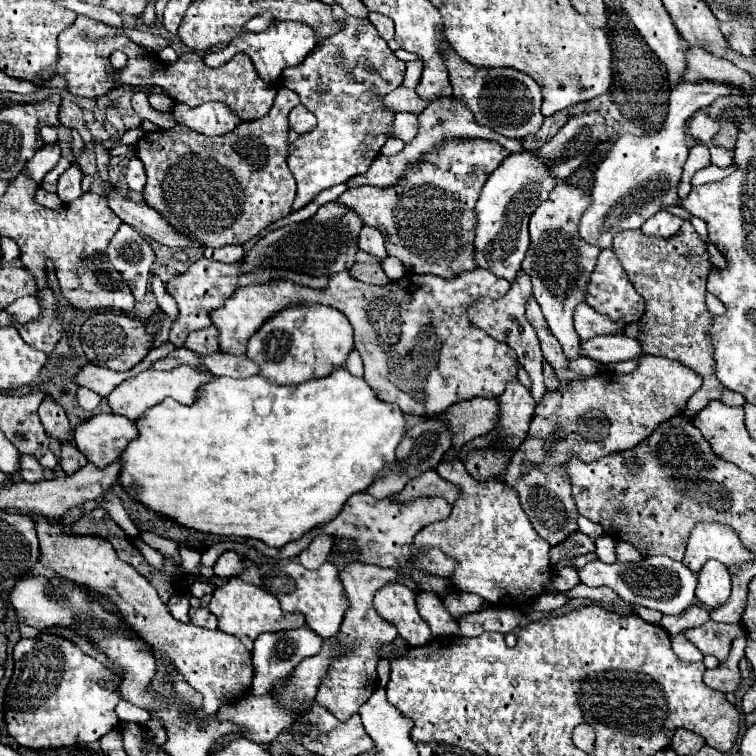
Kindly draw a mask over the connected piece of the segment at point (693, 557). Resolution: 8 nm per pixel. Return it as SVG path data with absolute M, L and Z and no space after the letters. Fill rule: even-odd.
M696 524L684 554L684 564L692 572L700 572L706 560L718 560L726 566L748 562L752 554L740 544L738 534L722 524Z

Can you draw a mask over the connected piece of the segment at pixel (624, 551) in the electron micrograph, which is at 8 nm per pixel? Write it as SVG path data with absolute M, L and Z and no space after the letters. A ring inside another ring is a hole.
M618 542L616 544L616 558L620 562L638 562L642 556L636 552L636 548L628 542Z

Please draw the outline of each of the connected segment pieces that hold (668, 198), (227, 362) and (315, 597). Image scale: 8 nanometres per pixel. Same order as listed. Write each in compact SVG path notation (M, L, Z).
M685 82L670 90L668 114L664 126L652 134L622 134L608 158L598 166L592 188L592 204L580 220L580 236L598 246L612 248L616 232L626 228L640 228L650 216L668 206L680 206L678 184L682 178L682 166L688 158L686 146L686 122L696 110L712 104L722 94L740 94L736 88L728 88L716 82Z
M208 354L208 356L198 356L204 364L206 370L210 370L214 376L232 376L232 378L248 378L258 372L258 366L242 354L242 356L232 356L232 354Z
M286 562L282 566L248 566L242 574L236 578L242 578L244 582L250 582L270 594L274 594L280 600L280 606L284 612L302 612L306 616L306 624L318 634L318 636L334 636L340 630L344 610L348 608L348 602L342 592L342 584L338 580L338 570L332 562L324 562L318 570L306 570L298 562Z

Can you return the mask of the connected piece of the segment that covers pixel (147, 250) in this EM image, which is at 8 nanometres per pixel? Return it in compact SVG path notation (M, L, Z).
M122 224L106 250L106 258L116 270L124 274L136 302L142 302L148 290L150 268L154 262L154 252L144 236L132 226Z

